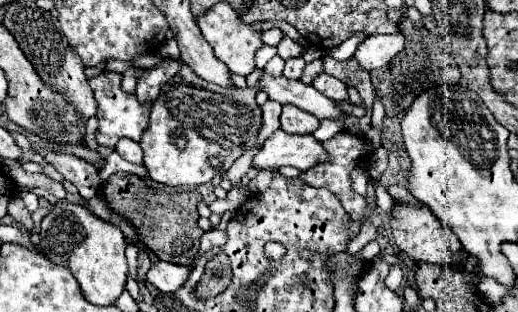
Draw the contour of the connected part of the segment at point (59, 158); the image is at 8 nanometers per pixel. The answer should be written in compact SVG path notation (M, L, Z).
M33 145L33 149L39 151L47 159L47 163L51 163L67 181L71 181L79 189L81 197L91 199L99 191L97 169L91 163L71 153L51 153L49 149L43 149L39 145Z

